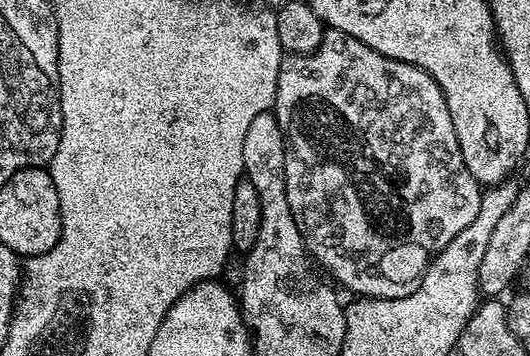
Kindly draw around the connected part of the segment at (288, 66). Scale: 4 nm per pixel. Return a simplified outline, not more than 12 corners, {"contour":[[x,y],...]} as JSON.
{"contour":[[327,28],[272,112],[307,254],[412,295],[484,192],[442,88]]}

